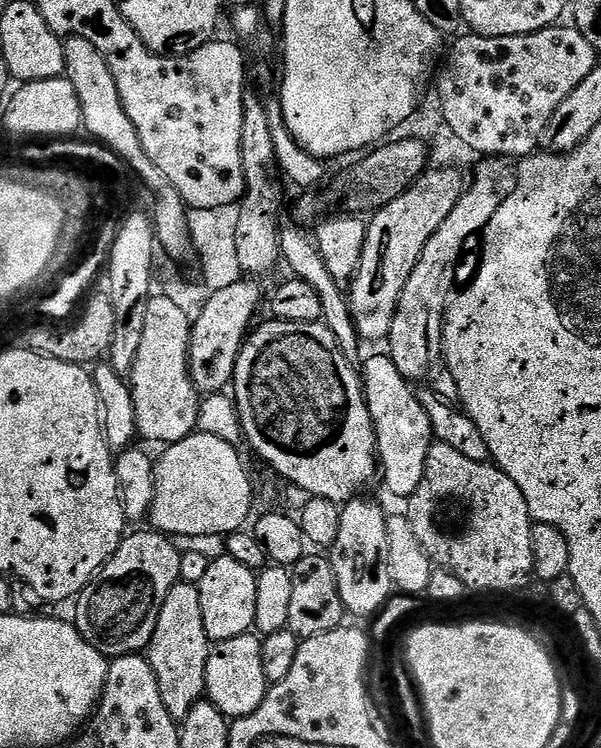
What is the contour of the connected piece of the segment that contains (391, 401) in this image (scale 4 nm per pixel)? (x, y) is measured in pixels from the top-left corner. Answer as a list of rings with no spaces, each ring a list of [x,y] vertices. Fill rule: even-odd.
[[[391,355],[372,356],[362,367],[364,400],[376,428],[378,468],[392,496],[407,501],[418,490],[426,470],[426,458],[434,443],[432,423],[422,406],[417,389],[394,366]]]

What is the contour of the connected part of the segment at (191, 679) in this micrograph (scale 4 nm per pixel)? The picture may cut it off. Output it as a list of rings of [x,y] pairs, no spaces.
[[[177,582],[162,602],[162,614],[158,614],[158,626],[146,649],[146,659],[158,678],[158,690],[162,690],[162,702],[170,710],[172,719],[182,722],[195,704],[205,699],[206,662],[210,641],[206,634],[206,622],[202,622],[202,598],[197,585]]]

